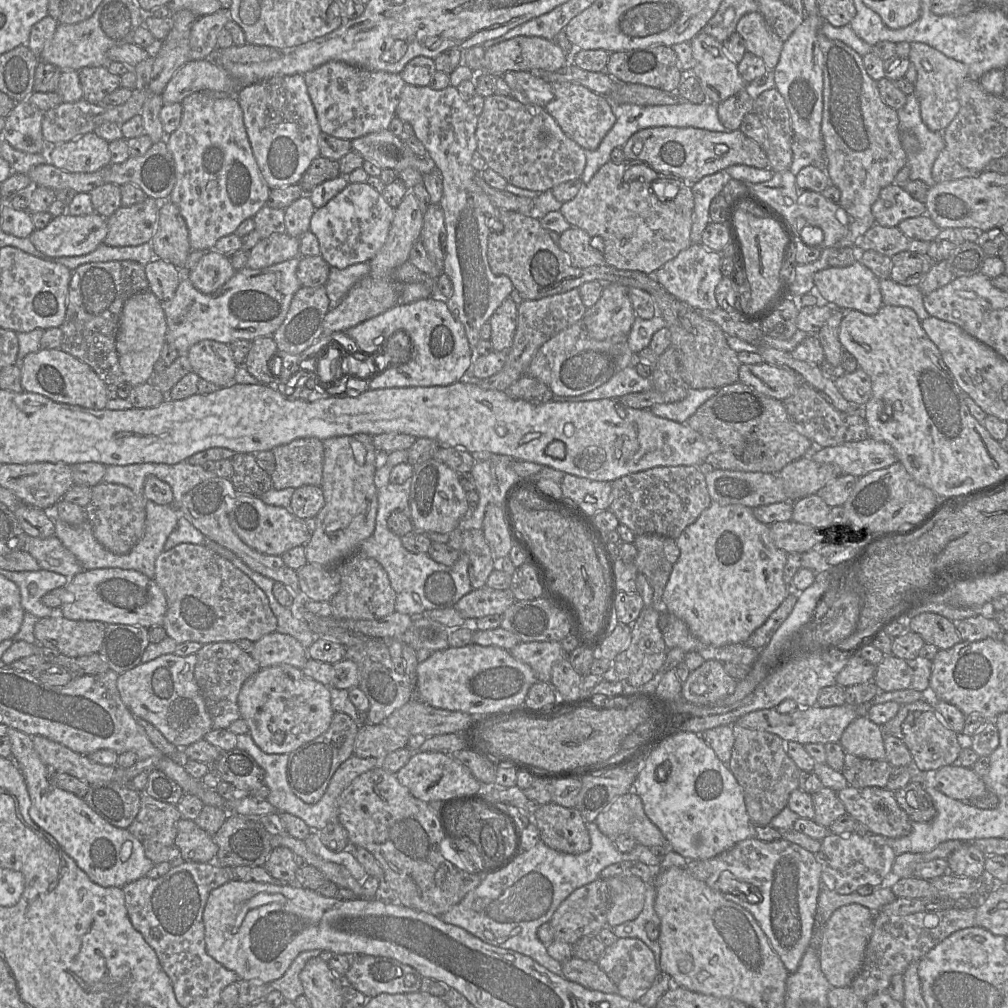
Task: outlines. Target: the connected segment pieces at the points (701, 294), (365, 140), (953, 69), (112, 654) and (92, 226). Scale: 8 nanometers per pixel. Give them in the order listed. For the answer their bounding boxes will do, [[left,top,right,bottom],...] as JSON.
[[653,243,723,310],[351,129,437,175],[908,42,968,132],[98,624,149,674],[30,212,107,259]]

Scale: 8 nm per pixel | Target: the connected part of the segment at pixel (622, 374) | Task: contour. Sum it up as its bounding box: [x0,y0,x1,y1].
[551,365,652,402]

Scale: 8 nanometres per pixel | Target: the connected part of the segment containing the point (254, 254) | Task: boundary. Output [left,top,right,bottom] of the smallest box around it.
[246,233,300,269]

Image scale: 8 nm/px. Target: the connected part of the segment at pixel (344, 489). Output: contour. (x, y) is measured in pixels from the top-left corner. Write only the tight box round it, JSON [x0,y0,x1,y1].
[305,434,378,567]

